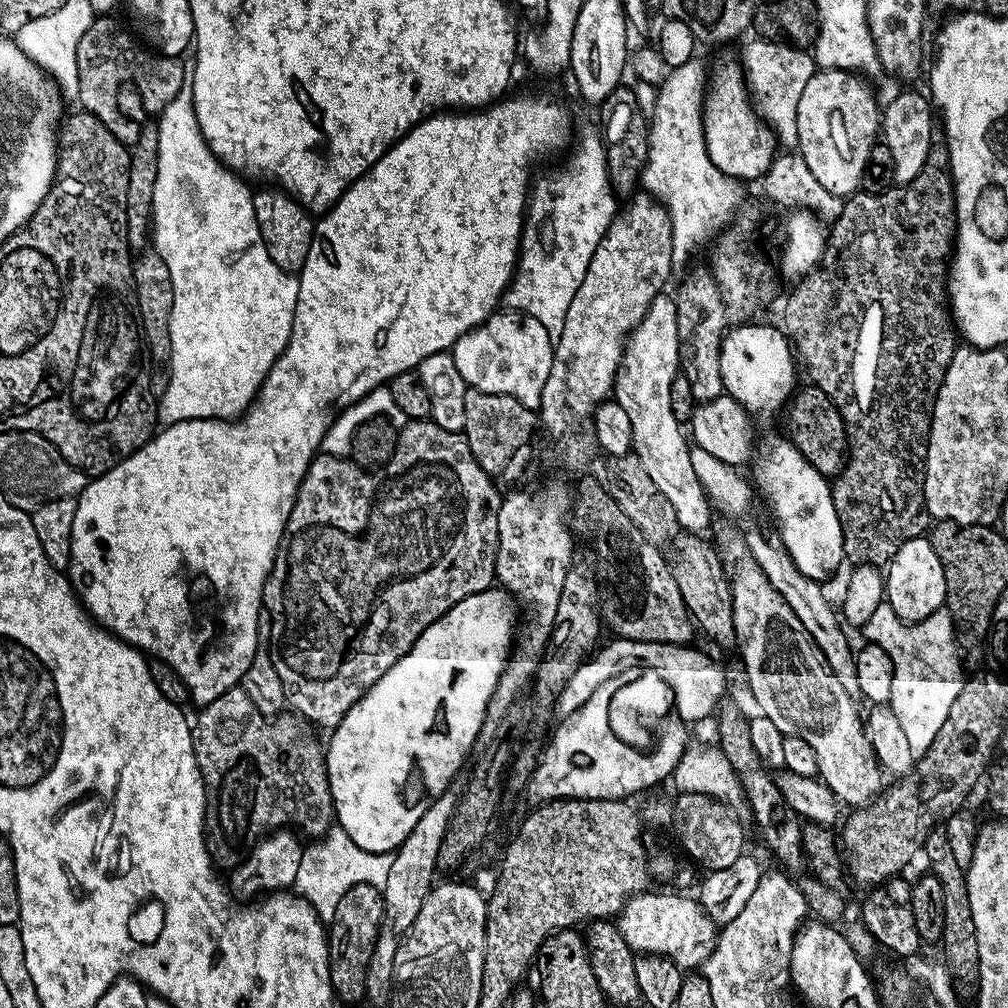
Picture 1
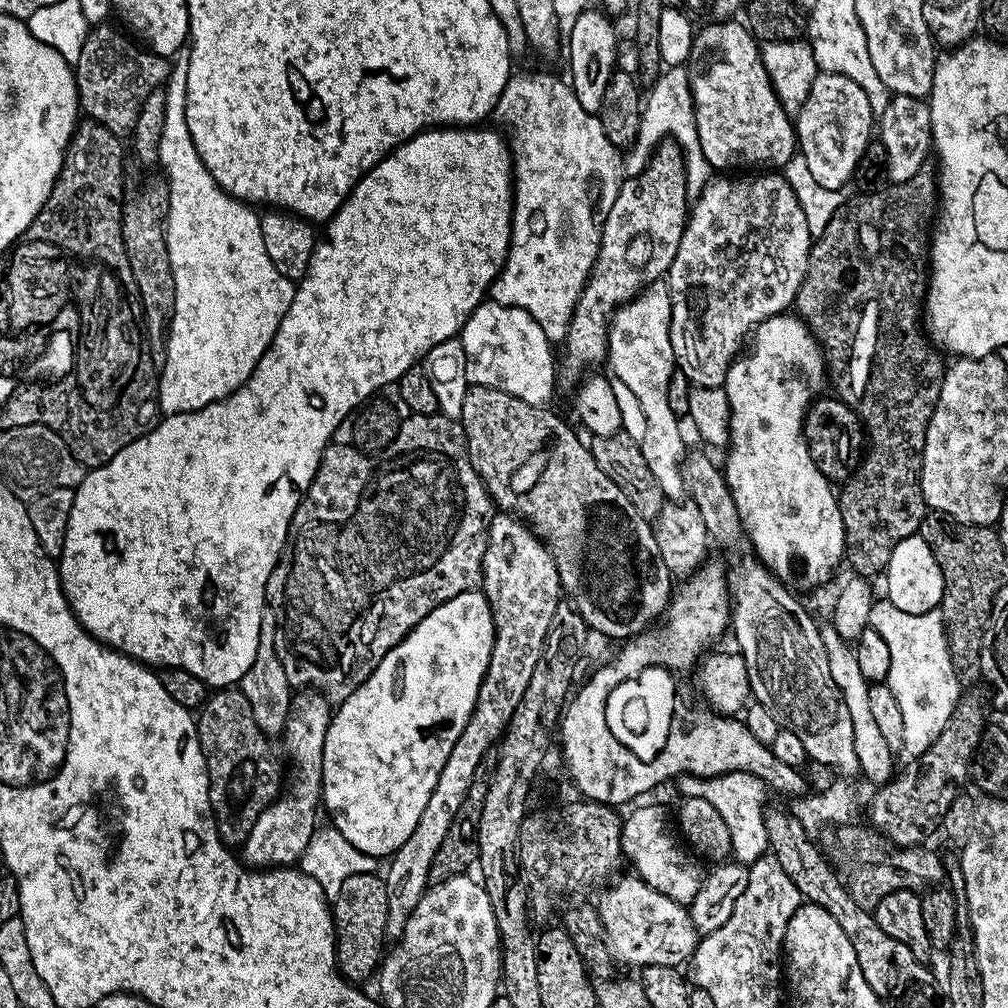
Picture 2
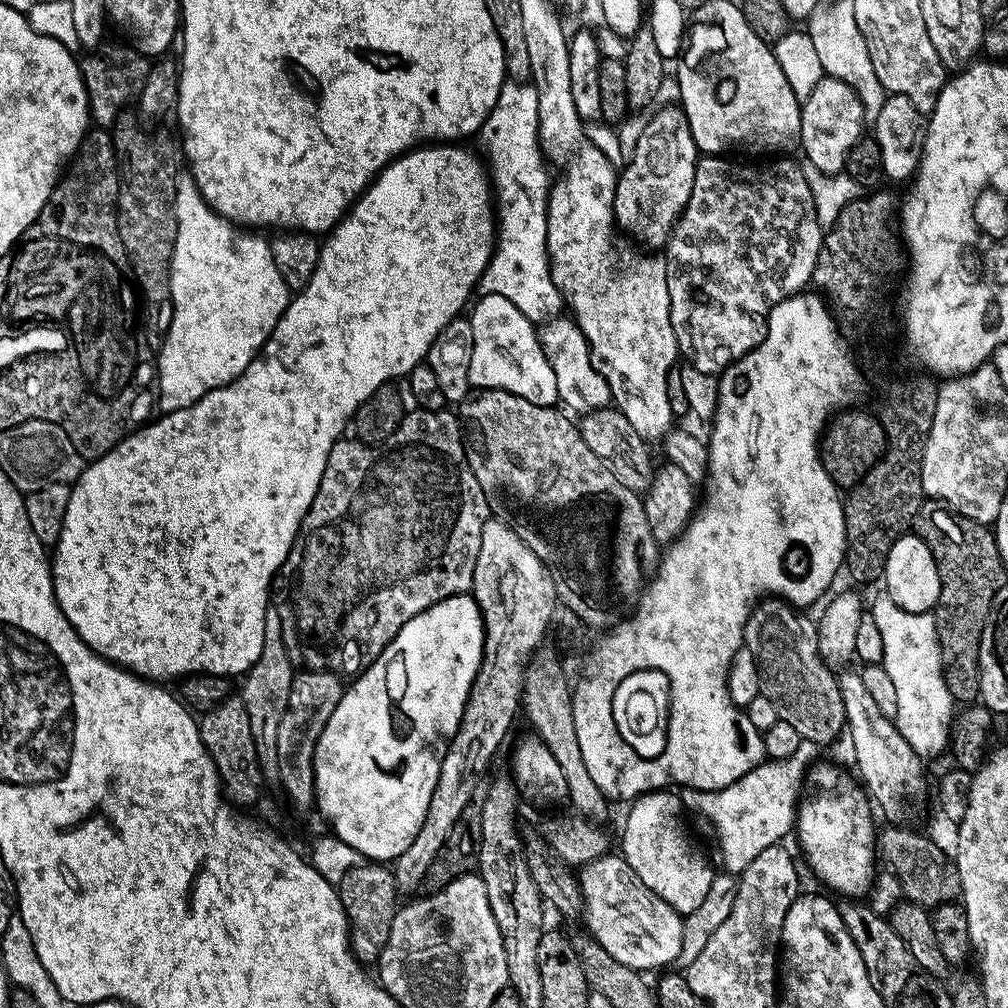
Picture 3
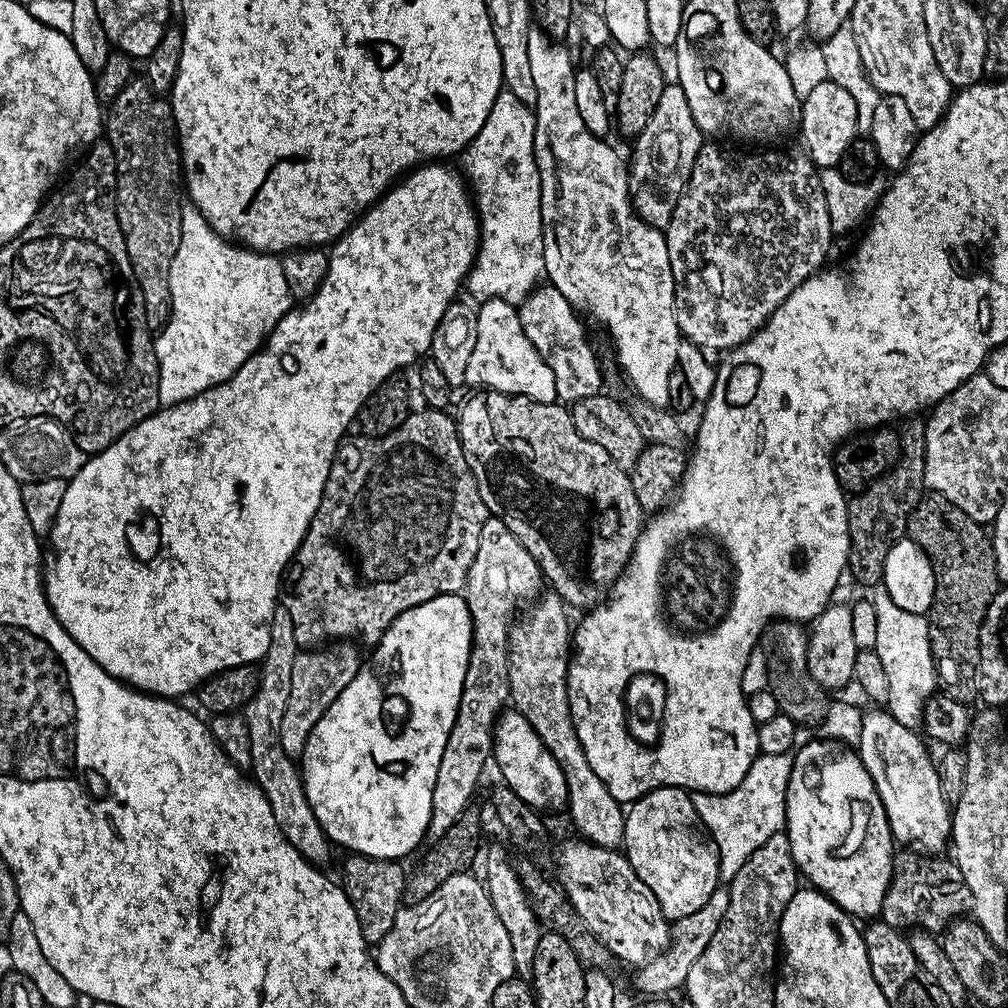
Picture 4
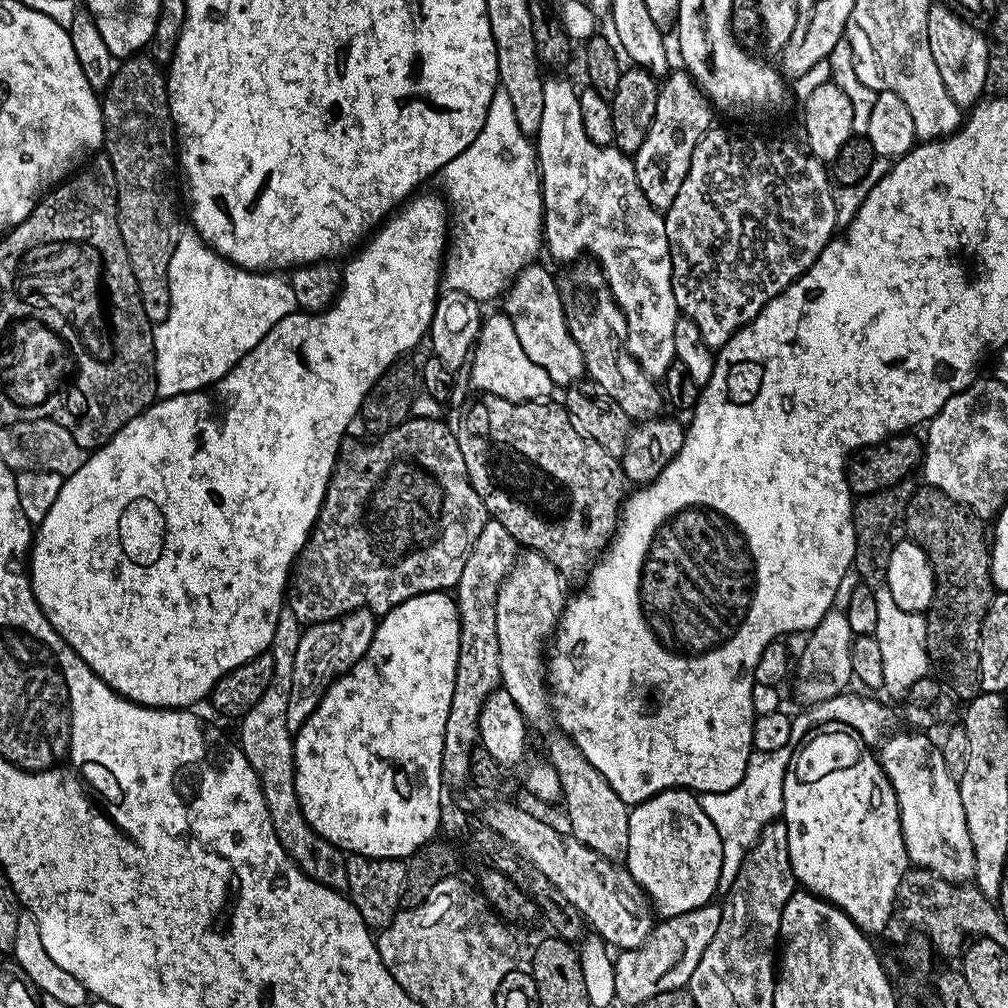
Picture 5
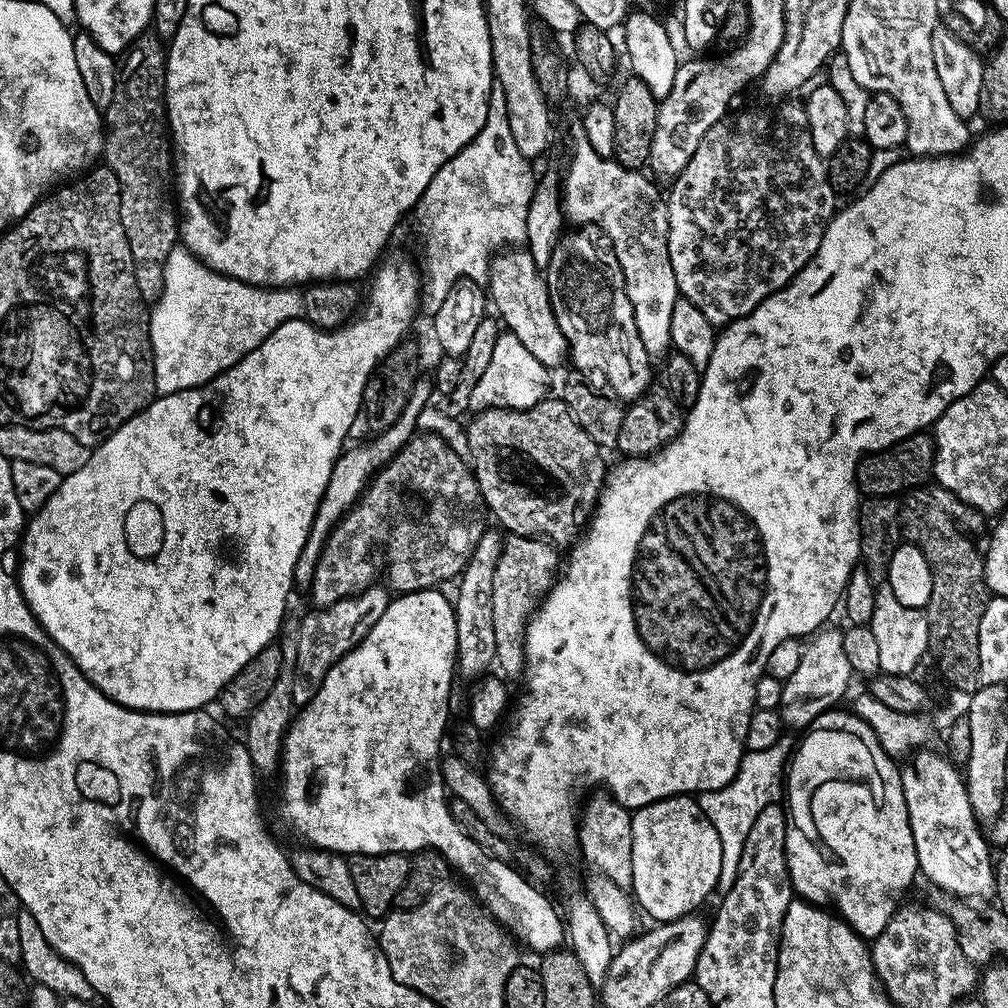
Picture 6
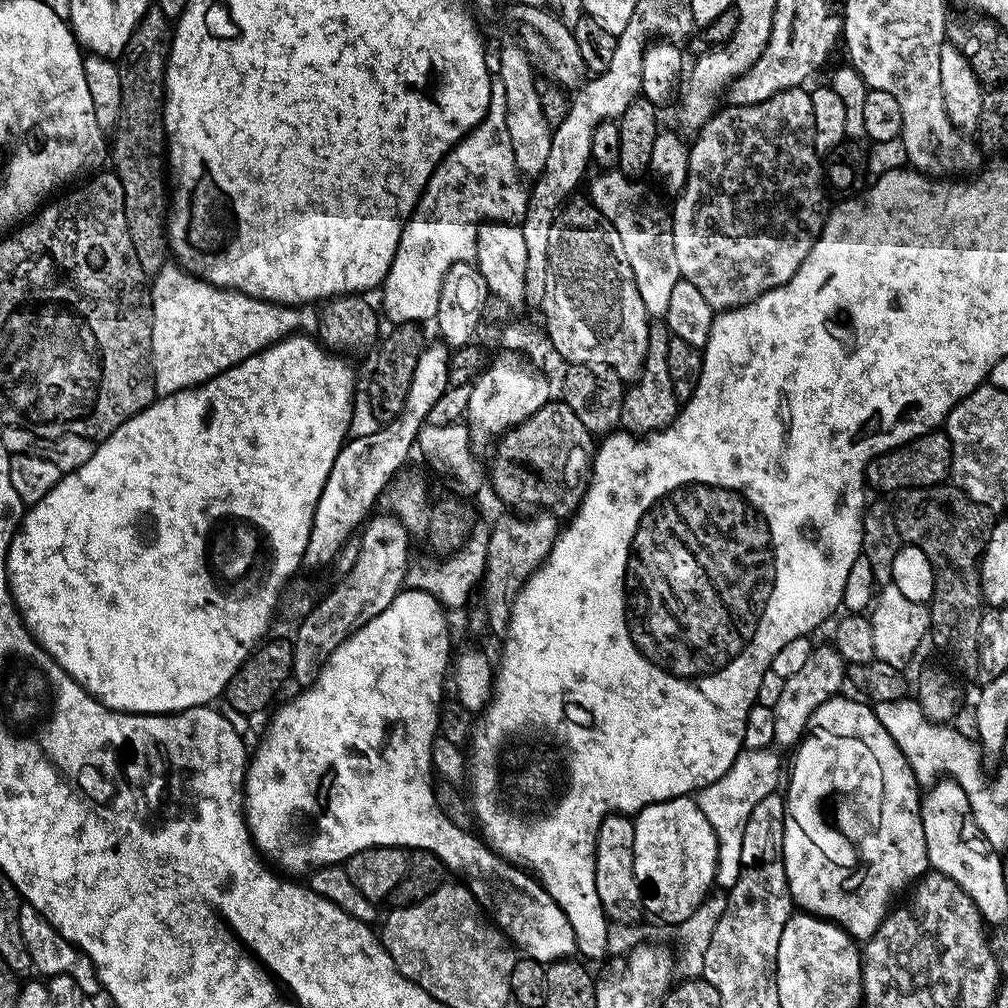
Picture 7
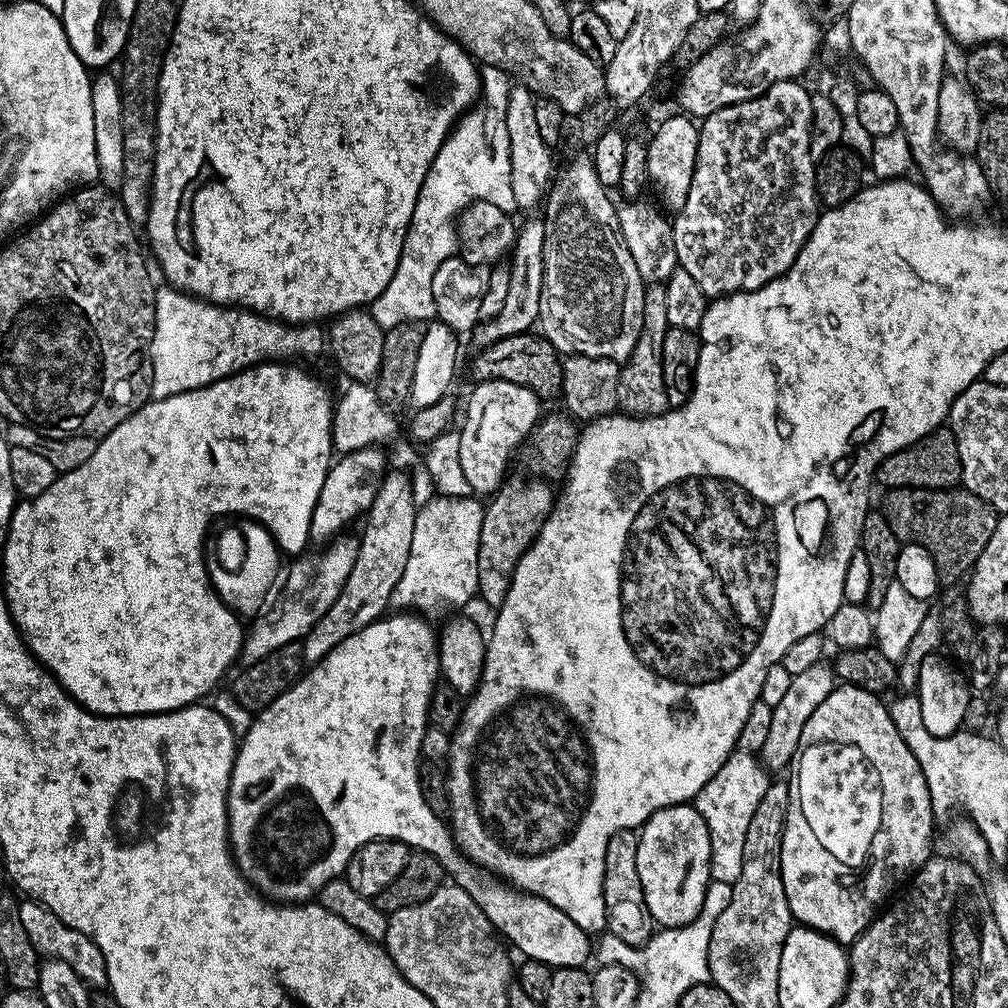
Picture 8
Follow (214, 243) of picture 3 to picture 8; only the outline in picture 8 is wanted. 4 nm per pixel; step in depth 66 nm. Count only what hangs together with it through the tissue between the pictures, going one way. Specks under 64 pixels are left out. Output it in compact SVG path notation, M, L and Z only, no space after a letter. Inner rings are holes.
M160 286L156 290L156 329L152 339L152 399L204 388L256 364L288 362L296 358L292 356L308 360L323 348L325 351L326 332L319 323L286 324L246 308L209 304L177 288Z

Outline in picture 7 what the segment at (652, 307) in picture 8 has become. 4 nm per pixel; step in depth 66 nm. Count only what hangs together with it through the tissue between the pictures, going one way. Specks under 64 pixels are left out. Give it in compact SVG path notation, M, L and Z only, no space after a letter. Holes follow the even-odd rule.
M656 320L649 325L647 354L644 358L640 375L625 389L620 415L620 428L632 435L645 436L659 432L676 420L680 401L674 394L673 383L669 372L670 333L663 321Z

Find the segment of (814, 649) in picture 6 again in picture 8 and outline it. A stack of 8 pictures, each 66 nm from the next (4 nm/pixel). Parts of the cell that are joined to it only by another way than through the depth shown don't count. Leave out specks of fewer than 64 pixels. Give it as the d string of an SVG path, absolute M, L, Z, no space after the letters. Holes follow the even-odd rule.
M828 662L810 666L804 673L792 677L786 694L779 700L778 706L772 708L770 731L767 734L766 743L758 754L763 767L767 768L769 773L776 774L776 772L782 771L787 764L789 767L795 761L800 750L802 730L806 726L806 722L810 722L810 714L814 714L814 710L818 710L818 706L822 706L822 702L826 702L826 698L831 694L833 688L837 687L837 684L833 665Z

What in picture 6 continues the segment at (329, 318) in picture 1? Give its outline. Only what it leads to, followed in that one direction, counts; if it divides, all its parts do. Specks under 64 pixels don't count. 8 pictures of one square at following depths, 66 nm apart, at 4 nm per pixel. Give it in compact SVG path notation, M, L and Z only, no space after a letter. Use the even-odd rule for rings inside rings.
M387 260L371 273L372 297L361 320L352 318L330 329L317 328L303 318L282 322L270 338L210 382L169 396L157 395L139 414L91 449L86 466L63 477L58 490L50 494L50 502L31 513L25 523L18 545L18 579L24 600L46 635L82 670L85 678L123 708L163 713L203 709L219 697L226 682L230 682L254 654L269 647L281 635L280 623L288 608L288 595L294 592L295 564L306 546L331 471L345 447L344 439L349 438L351 424L361 415L366 382L386 354L409 335L408 327L416 316L416 308L418 312L422 304L422 276L417 265L415 268L408 260Z

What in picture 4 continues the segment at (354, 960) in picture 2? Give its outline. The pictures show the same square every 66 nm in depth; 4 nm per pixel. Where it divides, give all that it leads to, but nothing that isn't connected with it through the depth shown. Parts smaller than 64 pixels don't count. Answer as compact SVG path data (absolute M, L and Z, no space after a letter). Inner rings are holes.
M373 856L347 857L344 864L344 880L342 887L350 906L354 906L354 914L358 914L358 922L362 926L362 938L370 946L378 946L386 934L390 934L390 926L394 926L394 918L402 906L404 898L404 882L406 868L400 860L383 860Z

